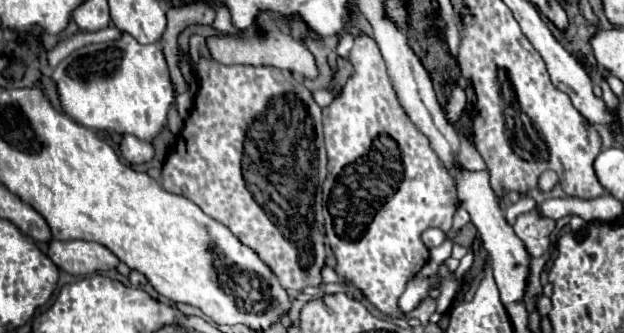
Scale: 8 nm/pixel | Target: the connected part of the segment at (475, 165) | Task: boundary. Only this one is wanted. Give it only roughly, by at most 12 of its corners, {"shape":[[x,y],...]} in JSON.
{"shape":[[460,132],[458,162],[462,168],[478,172],[486,164],[474,142]]}

